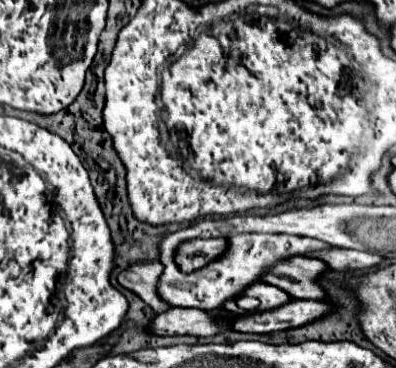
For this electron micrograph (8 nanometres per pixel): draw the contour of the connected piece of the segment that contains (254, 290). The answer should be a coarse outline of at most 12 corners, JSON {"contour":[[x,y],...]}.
{"contour":[[255,283],[243,295],[259,299],[253,313],[273,311],[291,301],[283,289]]}

